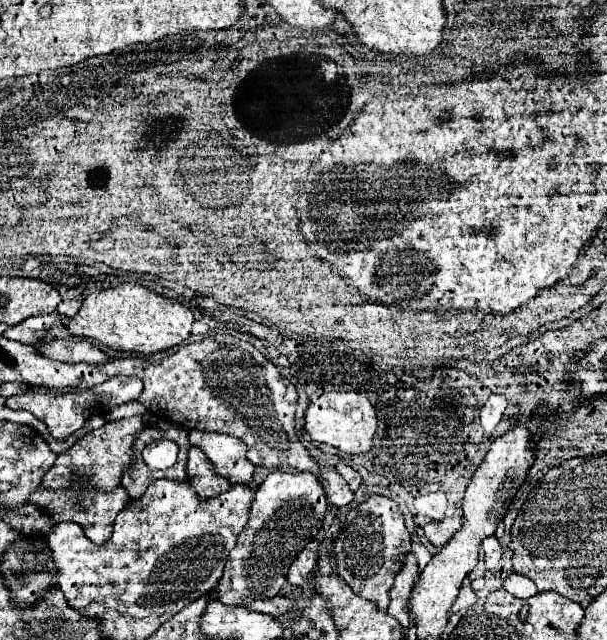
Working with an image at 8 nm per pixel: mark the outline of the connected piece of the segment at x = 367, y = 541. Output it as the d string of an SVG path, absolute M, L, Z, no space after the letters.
M371 496L367 502L349 510L347 520L335 540L335 560L339 576L353 588L355 594L377 604L381 612L387 612L389 590L395 574L403 564L403 556L411 550L411 534L405 528L399 506L385 496Z

